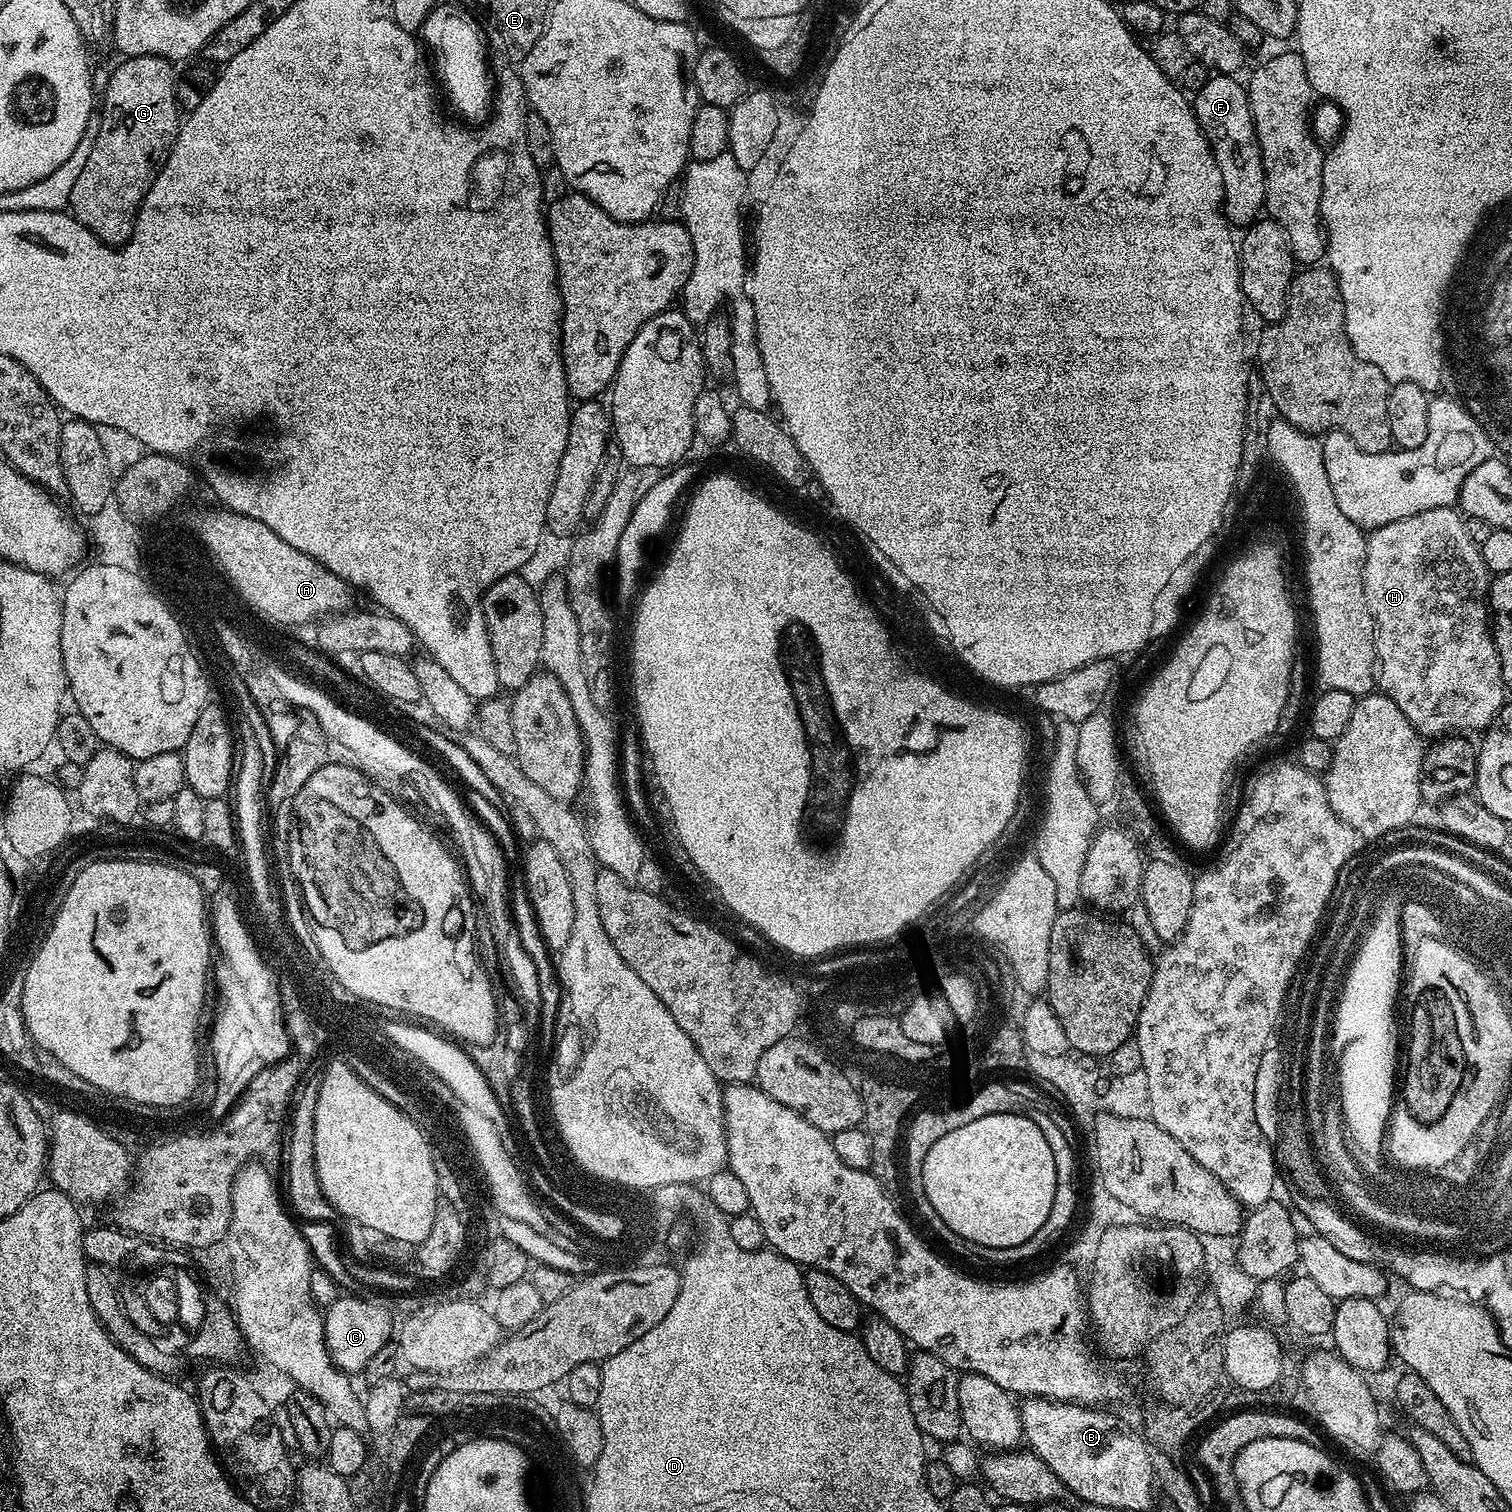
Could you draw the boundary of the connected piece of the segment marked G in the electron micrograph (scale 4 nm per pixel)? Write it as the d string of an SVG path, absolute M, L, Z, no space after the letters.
M129 56L119 62L121 64L113 70L104 88L104 109L98 112L100 129L94 138L90 158L86 158L86 170L78 174L78 182L74 182L74 190L70 190L68 203L71 215L109 246L123 246L132 237L140 203L166 162L182 123L182 107L176 99L178 74L169 61L160 56Z

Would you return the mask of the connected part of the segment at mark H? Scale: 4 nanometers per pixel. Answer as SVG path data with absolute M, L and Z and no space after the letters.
M1455 507L1435 508L1398 522L1390 522L1381 528L1371 529L1366 536L1366 562L1362 570L1362 582L1366 594L1366 606L1374 618L1376 627L1376 666L1378 669L1378 688L1388 696L1410 718L1416 731L1424 738L1443 738L1449 734L1483 733L1495 720L1500 709L1506 703L1506 689L1502 678L1500 655L1496 649L1496 638L1493 625L1490 623L1490 573L1482 562L1479 544L1470 538L1470 530L1465 517Z

